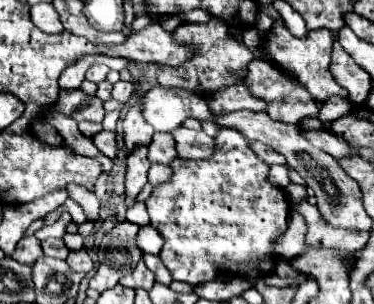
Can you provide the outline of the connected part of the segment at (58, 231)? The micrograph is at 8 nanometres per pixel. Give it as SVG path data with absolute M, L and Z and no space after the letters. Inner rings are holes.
M63 213L57 223L49 225L49 227L41 227L39 231L35 231L35 237L41 239L41 241L47 239L47 237L63 237L63 235L65 235L65 223L67 223L69 219L71 219L71 215L69 215L69 213Z

